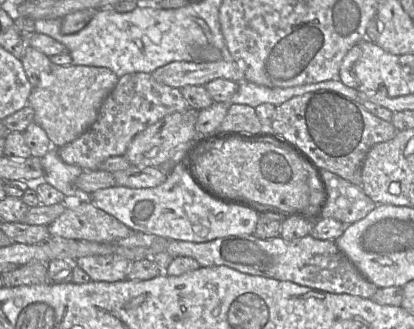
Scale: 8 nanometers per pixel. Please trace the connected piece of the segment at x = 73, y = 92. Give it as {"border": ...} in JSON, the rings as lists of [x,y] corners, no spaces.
{"border":[[[51,63],[48,73],[32,91],[28,104],[34,110],[34,121],[43,128],[51,146],[65,146],[80,137],[96,120],[98,111],[119,77],[106,67],[84,65],[60,66]]]}

